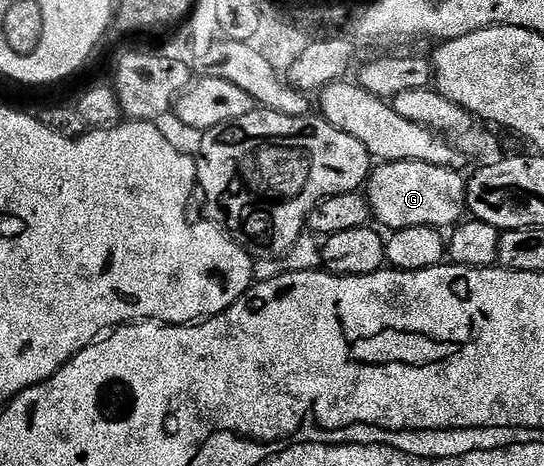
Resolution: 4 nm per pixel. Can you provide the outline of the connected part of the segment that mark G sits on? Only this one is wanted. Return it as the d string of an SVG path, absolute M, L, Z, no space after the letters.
M384 162L378 167L370 173L367 183L369 208L378 227L386 226L389 232L424 226L444 231L466 217L467 178L460 169L422 162Z

